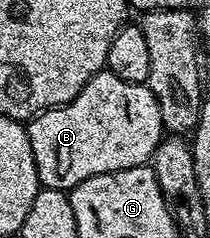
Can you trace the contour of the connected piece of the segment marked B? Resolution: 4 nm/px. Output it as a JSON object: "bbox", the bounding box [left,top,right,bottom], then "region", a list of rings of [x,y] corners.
{"bbox":[26,71,165,191],"region":[[[106,71],[93,75],[93,79],[85,83],[85,87],[72,101],[38,113],[26,122],[26,127],[29,147],[33,147],[33,159],[37,163],[40,186],[64,191],[70,191],[74,185],[93,175],[105,175],[109,171],[148,164],[165,136],[161,111],[153,91],[146,84],[125,83],[125,79],[117,79],[117,75]]]}

